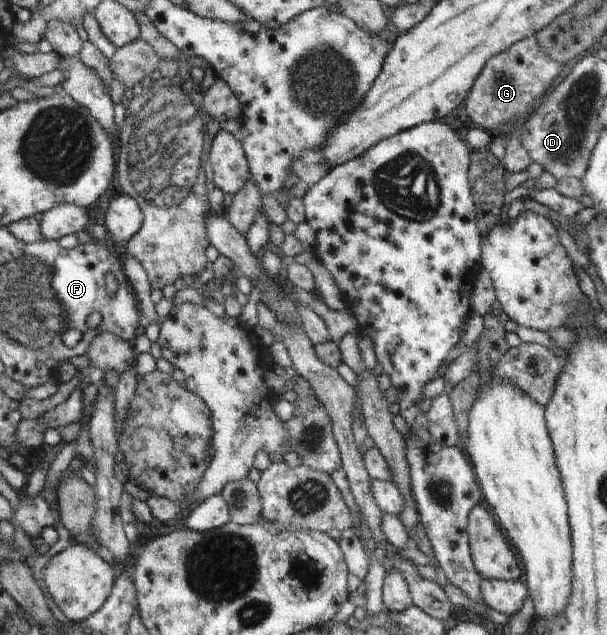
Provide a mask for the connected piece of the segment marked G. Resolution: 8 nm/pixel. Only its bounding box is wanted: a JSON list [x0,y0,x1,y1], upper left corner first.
[464,36,561,175]

